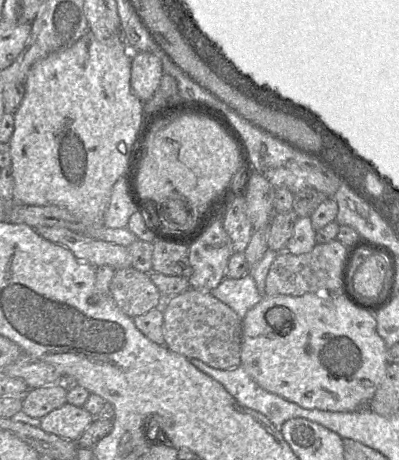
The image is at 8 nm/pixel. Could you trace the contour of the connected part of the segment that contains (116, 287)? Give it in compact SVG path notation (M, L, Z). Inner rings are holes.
M132 267L115 270L110 283L110 295L118 308L132 319L161 307L165 301L149 273Z

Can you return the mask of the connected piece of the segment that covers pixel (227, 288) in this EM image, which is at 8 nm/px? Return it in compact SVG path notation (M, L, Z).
M250 274L239 279L224 278L211 295L232 308L241 320L263 297Z

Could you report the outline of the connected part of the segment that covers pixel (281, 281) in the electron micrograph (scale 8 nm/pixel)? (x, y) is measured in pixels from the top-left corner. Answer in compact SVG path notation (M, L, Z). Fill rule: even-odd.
M338 239L316 244L305 254L293 255L287 251L277 254L265 281L265 296L302 296L306 293L341 294L341 270L346 246Z

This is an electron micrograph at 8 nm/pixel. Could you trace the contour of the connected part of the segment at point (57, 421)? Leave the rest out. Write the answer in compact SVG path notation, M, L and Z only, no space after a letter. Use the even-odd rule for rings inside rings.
M65 403L40 419L40 428L68 441L76 442L95 417L83 407Z

